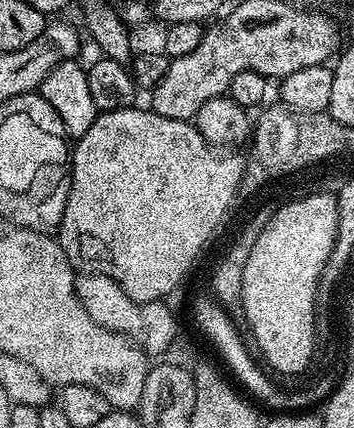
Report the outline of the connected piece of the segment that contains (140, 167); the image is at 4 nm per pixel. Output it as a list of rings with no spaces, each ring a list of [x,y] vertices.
[[[149,107],[137,108],[116,109],[106,113],[98,112],[95,123],[91,123],[91,127],[87,127],[83,136],[76,138],[71,149],[71,184],[67,189],[69,198],[61,216],[59,240],[74,270],[107,275],[120,283],[127,291],[127,295],[131,295],[131,299],[136,301],[159,301],[168,298],[168,293],[173,293],[180,287],[181,280],[188,275],[189,268],[196,263],[201,248],[212,239],[213,232],[220,227],[225,212],[233,205],[233,200],[238,200],[237,189],[244,173],[245,157],[240,152],[222,151],[220,148],[210,145],[203,139],[197,126],[190,122],[167,119],[163,115],[154,113]]]

